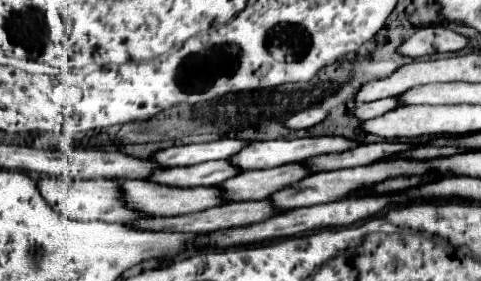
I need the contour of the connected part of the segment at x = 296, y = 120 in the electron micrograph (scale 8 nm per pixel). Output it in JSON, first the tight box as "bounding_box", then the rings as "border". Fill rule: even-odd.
{"bounding_box":[283,107,325,129],"border":[[[311,107],[311,109],[303,109],[295,115],[291,115],[287,121],[283,121],[285,127],[289,129],[307,129],[307,127],[313,127],[317,123],[321,123],[325,119],[325,111],[319,109],[319,107]]]}

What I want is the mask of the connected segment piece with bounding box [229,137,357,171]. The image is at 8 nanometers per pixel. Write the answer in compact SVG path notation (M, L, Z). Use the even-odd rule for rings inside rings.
M305 137L293 141L253 141L235 153L229 163L239 171L249 169L271 169L279 165L287 165L293 161L307 159L311 155L331 153L331 151L347 151L357 143L345 137Z

